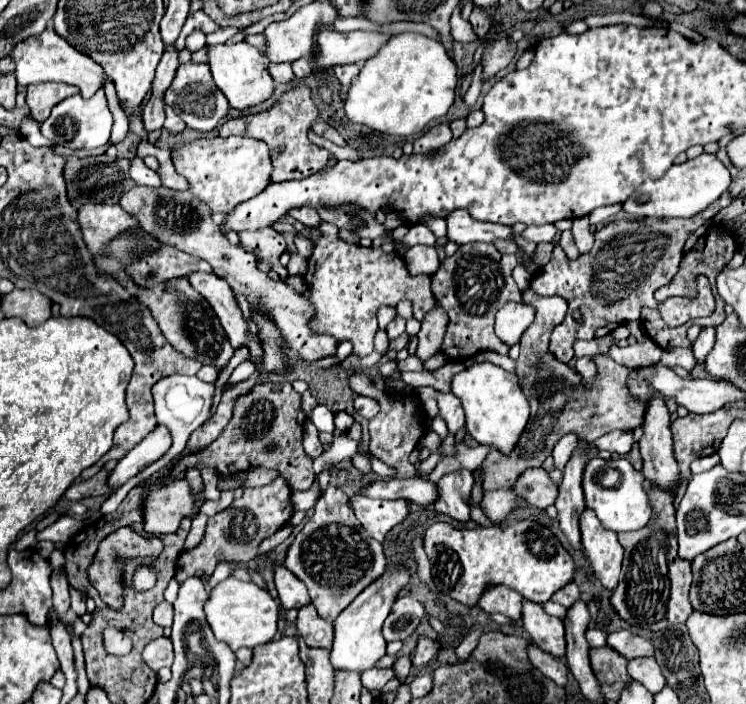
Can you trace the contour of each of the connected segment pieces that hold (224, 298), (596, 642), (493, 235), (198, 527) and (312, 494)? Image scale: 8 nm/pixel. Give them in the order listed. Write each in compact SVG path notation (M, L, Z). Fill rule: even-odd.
M190 274L188 280L194 286L194 290L198 290L214 308L224 332L228 334L232 348L248 348L248 362L260 362L260 340L256 334L250 334L248 324L228 282L224 282L224 278L216 278L216 274Z
M586 630L586 640L592 648L600 648L606 644L606 634L602 630Z
M462 208L448 214L446 224L448 224L448 234L446 236L456 244L494 242L498 238L509 239L516 244L510 226L500 226L500 224L492 224L492 222L474 220L468 214L468 210L462 210Z
M198 514L198 516L192 520L192 528L190 528L190 534L188 534L188 538L186 538L184 548L190 550L192 546L196 546L196 544L202 540L204 530L206 530L206 520L208 520L206 514Z
M314 482L308 490L304 490L304 492L294 492L294 494L292 494L292 502L294 502L296 510L310 510L320 496L322 496L322 488L320 488L318 482Z

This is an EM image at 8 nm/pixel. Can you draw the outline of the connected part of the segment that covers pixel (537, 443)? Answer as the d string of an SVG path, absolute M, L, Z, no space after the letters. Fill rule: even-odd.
M530 286L522 292L524 304L534 306L536 310L534 322L528 326L528 330L522 334L520 342L520 356L516 360L516 374L520 378L522 392L526 394L532 414L530 422L520 436L520 442L516 450L510 454L510 458L504 458L496 452L488 452L482 466L482 488L484 490L494 490L500 486L514 486L518 476L528 470L542 466L542 462L552 454L554 444L564 436L564 434L578 434L586 438L588 442L594 442L596 438L612 432L612 430L634 430L644 422L644 408L638 402L632 402L628 398L628 388L624 388L624 382L628 378L626 366L614 362L612 358L606 356L596 356L594 362L598 366L598 376L596 382L592 384L590 390L584 388L582 376L572 370L568 364L562 364L552 356L549 351L549 339L552 330L560 324L567 313L568 306L562 298L556 296L538 296L536 292L530 290Z

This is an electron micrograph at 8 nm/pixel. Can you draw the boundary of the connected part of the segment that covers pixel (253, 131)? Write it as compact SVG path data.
M296 86L282 94L280 102L260 114L254 116L240 116L234 120L228 120L220 128L220 136L246 136L254 140L262 140L270 146L272 156L272 182L286 182L286 180L302 180L316 172L320 172L328 164L328 152L324 148L314 146L308 140L308 130L312 128L314 120L318 118L318 110L312 100L312 92L308 86Z

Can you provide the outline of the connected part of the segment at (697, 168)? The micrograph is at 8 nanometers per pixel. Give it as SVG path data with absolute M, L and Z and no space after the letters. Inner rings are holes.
M702 152L694 160L672 166L662 178L648 180L634 190L634 194L624 202L624 210L638 218L690 218L710 206L720 194L730 186L728 168L716 158L716 154Z

